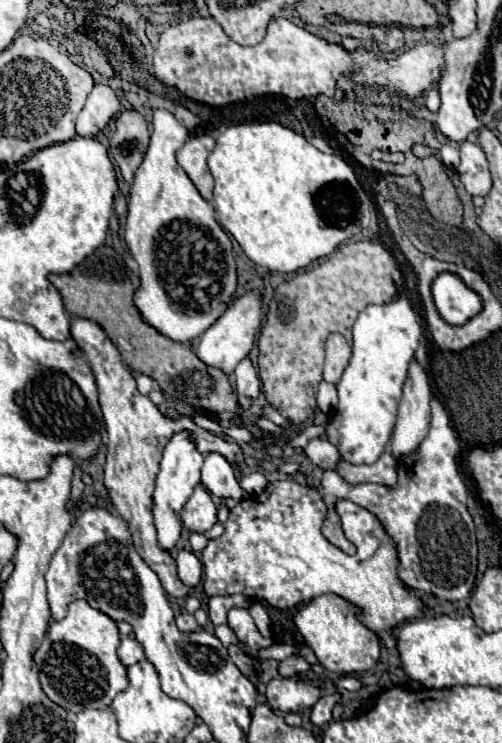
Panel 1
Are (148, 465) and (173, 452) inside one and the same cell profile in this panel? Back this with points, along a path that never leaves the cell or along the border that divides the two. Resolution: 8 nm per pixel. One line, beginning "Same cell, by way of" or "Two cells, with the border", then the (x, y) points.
Two cells, with the border (154, 505), (155, 480), (159, 471), (163, 450), (174, 433), (179, 433), (181, 430), (192, 430), (196, 447), (205, 456)

